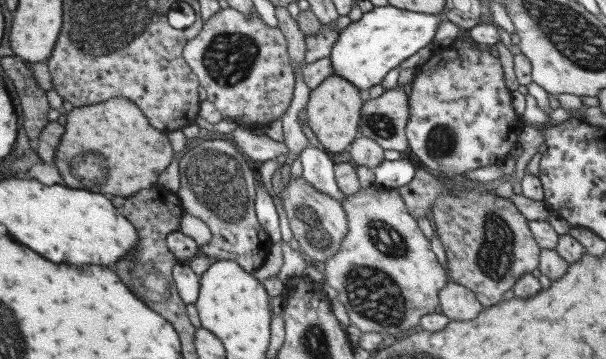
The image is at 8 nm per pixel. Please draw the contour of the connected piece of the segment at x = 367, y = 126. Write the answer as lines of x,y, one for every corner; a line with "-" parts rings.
399,85
383,91
377,98
368,99
364,96
358,120
359,132
361,132
362,137
375,141
383,150
396,150
397,152
401,152
408,146
404,133
408,115
408,97

